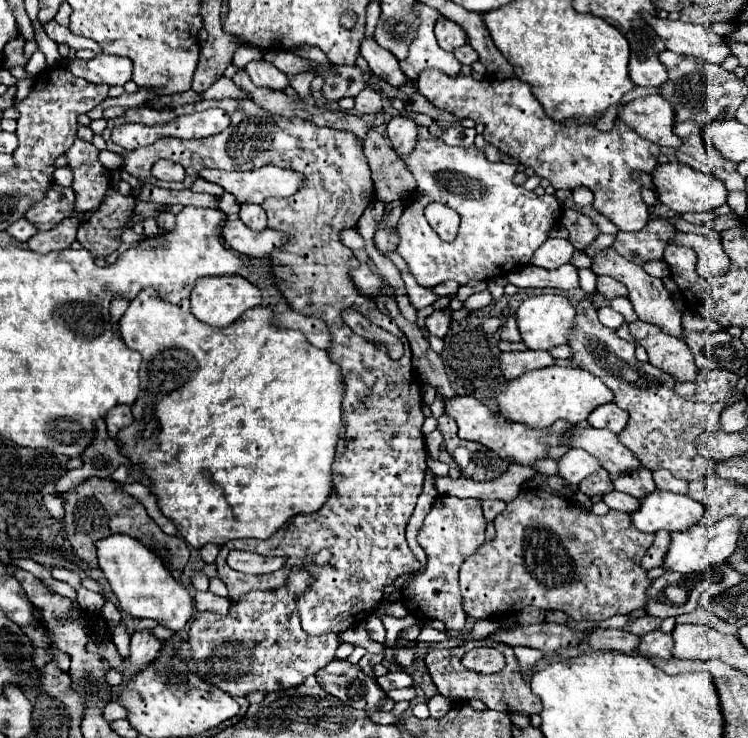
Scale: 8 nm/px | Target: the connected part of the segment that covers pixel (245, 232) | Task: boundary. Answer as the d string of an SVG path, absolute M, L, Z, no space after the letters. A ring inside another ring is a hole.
M227 219L223 223L221 235L231 249L251 257L263 257L273 249L281 249L285 243L289 243L289 237L283 231L267 227L261 233L253 233L253 229L249 229L240 219Z

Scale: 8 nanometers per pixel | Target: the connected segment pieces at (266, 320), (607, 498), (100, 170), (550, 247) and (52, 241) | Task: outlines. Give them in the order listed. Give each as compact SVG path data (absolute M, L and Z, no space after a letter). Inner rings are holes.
M145 289L129 303L125 317L121 317L119 321L119 331L121 331L121 337L125 339L125 345L143 355L143 365L139 371L141 395L133 405L135 421L133 425L121 429L117 439L123 443L125 441L135 443L131 449L133 465L141 469L141 475L151 479L149 489L153 495L157 495L157 503L163 515L177 525L179 533L191 547L203 547L207 543L223 545L229 539L243 539L243 537L269 539L289 517L297 513L317 511L333 493L331 465L337 457L337 441L341 439L341 429L343 429L343 421L341 421L341 403L345 395L343 373L341 373L341 367L335 361L331 361L327 351L321 351L309 345L309 341L305 341L305 335L297 329L281 329L279 325L275 325L275 319L277 319L277 313L271 307L259 305L243 313L241 319L237 319L229 327L211 329L211 325L199 321L191 313L183 313L179 305L161 301L155 297L155 293L151 293L151 289ZM153 413L165 413L165 431L161 429L161 425L155 425L151 417Z
M611 491L607 495L603 495L603 501L615 509L615 511L625 511L625 513L635 513L639 509L639 499L627 495L627 493L619 493L619 491Z
M75 137L75 143L71 145L71 149L65 155L69 159L67 167L73 171L73 185L71 187L73 187L75 197L77 197L75 211L79 211L79 213L95 211L101 205L105 193L111 187L111 171L99 163L99 157L97 157L99 149L93 143L89 143L89 141L81 139L81 137Z
M551 237L547 239L533 255L531 263L539 265L543 269L557 269L559 265L569 263L571 255L573 255L573 245L569 243L569 239L561 239L561 237Z
M77 217L63 219L55 229L35 233L35 235L27 241L27 247L29 247L31 251L37 251L37 253L51 253L51 251L69 249L71 243L75 241L77 227L79 227L79 219L77 219Z

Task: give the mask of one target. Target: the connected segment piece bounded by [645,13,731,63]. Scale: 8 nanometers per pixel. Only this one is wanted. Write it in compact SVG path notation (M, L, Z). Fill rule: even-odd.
M645 15L645 21L657 31L657 35L665 41L667 49L679 55L693 55L699 59L705 59L709 63L723 63L731 49L709 27L683 23L683 21L671 21L671 19L659 19L653 15Z

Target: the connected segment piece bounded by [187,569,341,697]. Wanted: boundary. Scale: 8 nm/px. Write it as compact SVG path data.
M295 569L289 575L287 587L277 591L249 591L239 601L231 603L229 613L199 611L191 621L187 643L195 663L205 659L205 675L213 687L233 695L249 695L253 691L271 693L277 689L291 689L301 685L309 675L315 675L321 667L335 659L335 651L341 645L339 635L323 633L319 637L307 635L295 613L295 595L309 585L309 573Z

